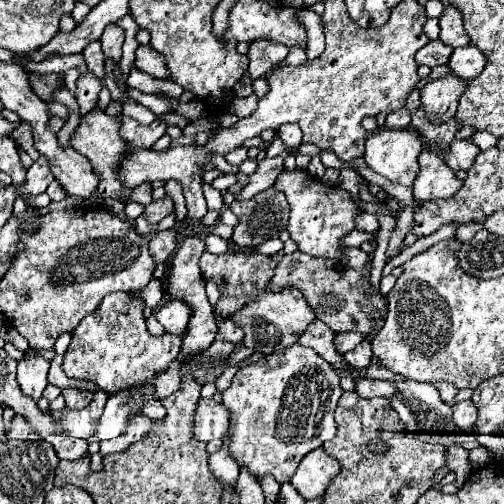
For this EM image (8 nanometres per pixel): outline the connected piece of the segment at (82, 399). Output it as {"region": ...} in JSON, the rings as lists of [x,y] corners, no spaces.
{"region":[[[66,388],[66,390],[62,390],[62,394],[64,394],[64,398],[66,398],[66,406],[68,406],[68,408],[76,408],[76,410],[88,406],[90,400],[92,400],[92,392],[88,392],[88,390]]]}

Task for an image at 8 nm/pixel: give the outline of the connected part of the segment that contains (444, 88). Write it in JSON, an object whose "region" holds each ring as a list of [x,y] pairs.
{"region":[[[448,74],[436,82],[426,84],[420,90],[420,102],[428,122],[432,124],[448,122],[456,114],[458,98],[464,92],[464,88],[466,88],[464,80],[454,74]]]}

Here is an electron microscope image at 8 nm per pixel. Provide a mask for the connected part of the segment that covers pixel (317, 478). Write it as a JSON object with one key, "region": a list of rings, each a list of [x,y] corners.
{"region":[[[322,448],[308,452],[300,462],[292,484],[304,496],[304,500],[322,498],[330,480],[340,472],[340,462],[326,454]]]}

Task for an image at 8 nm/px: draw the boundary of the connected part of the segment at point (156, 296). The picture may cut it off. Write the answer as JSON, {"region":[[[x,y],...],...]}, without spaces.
{"region":[[[150,278],[150,282],[142,288],[142,296],[144,296],[144,302],[148,308],[158,308],[160,306],[160,300],[162,300],[162,282],[158,278]]]}

